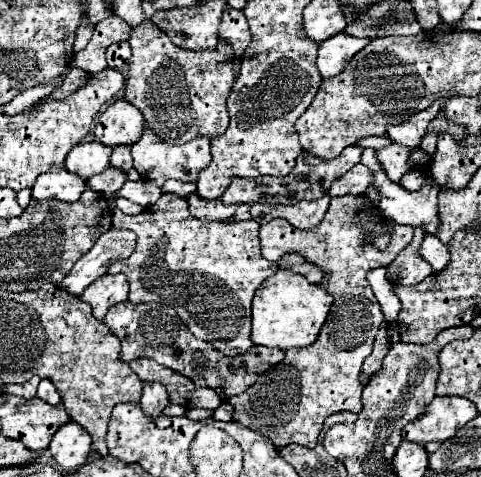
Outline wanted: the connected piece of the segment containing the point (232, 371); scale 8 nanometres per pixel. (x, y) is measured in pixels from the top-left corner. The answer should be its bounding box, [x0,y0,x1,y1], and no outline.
[103,302,283,400]

